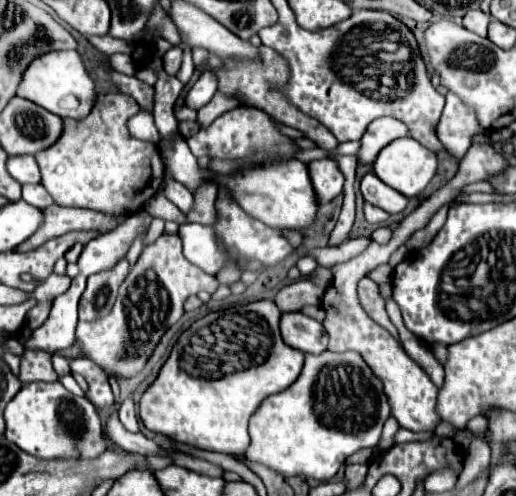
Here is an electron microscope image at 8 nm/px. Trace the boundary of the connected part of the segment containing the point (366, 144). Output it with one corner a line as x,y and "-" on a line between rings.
391,116
373,120
361,138
359,160
365,164
371,164
387,144
391,144
393,140
403,138
403,136
409,136
409,130
401,120
391,118

